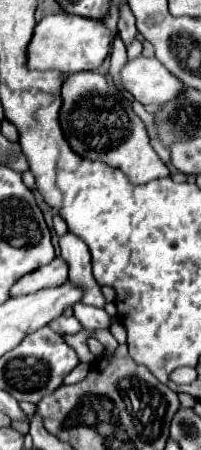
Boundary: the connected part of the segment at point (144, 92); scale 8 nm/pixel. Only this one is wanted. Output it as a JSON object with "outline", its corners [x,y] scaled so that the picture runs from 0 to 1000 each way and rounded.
{"outline":[[[721,124],[632,133],[592,169],[612,196],[701,231],[811,231],[920,196],[900,178],[791,142],[791,133]]]}

